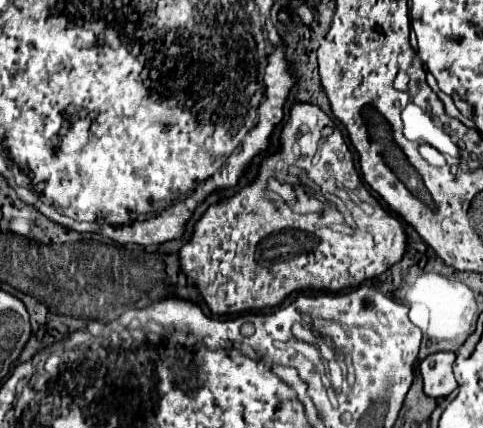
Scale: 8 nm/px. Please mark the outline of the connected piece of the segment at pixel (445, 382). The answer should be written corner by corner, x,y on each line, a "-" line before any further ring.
436,352
420,362
423,391
427,396
448,396
456,388
456,380
452,374
454,360
454,352

